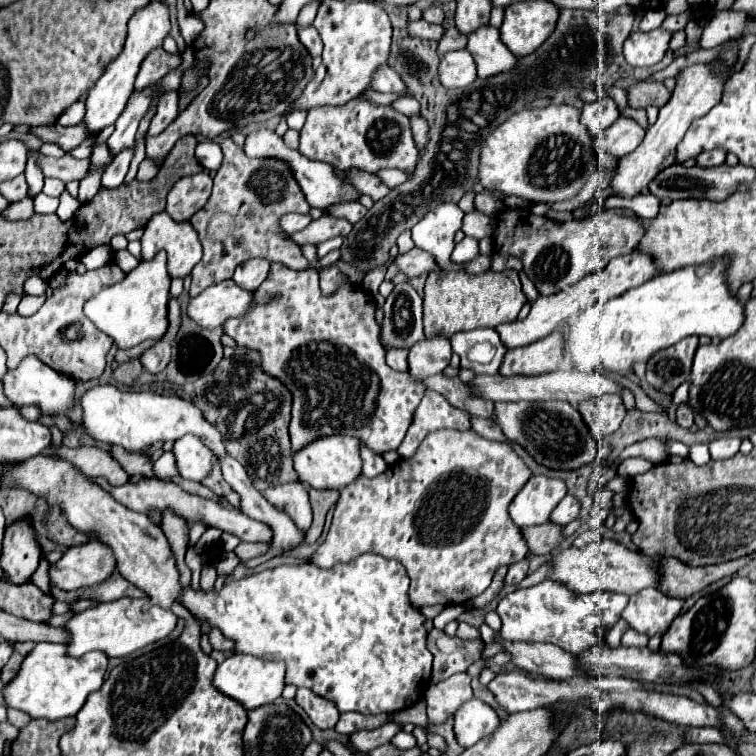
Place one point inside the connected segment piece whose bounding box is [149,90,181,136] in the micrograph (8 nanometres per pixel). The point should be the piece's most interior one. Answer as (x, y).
(168, 109)

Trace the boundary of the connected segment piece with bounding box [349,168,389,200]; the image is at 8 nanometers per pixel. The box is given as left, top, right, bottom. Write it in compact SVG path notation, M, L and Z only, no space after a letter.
M349 168L349 180L353 186L357 186L357 190L361 190L361 194L369 194L373 200L379 200L389 192L379 176L363 172L359 168Z

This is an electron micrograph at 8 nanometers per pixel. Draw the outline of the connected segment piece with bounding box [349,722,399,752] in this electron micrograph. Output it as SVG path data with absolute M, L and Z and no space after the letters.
M391 722L387 726L375 728L375 730L353 732L349 736L349 742L357 752L369 752L369 750L375 750L377 746L383 746L383 744L391 742L391 738L397 734L397 730L399 730L399 726L395 722Z

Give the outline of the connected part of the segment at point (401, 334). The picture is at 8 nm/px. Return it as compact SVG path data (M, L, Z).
M409 280L397 282L385 302L383 320L383 346L411 348L415 342L425 338L421 322L421 296Z

